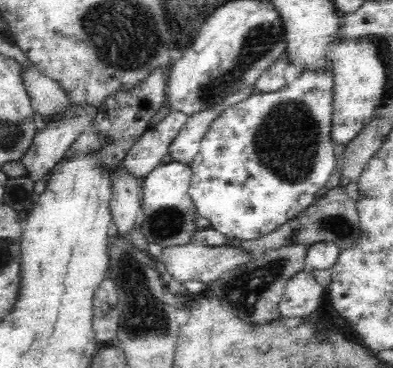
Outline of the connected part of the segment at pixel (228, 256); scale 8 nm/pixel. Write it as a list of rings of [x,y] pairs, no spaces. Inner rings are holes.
[[[191,242],[184,245],[170,245],[162,249],[160,260],[166,265],[166,278],[178,282],[200,280],[205,284],[218,280],[222,273],[256,256],[236,248],[233,244],[225,246],[203,246]]]

